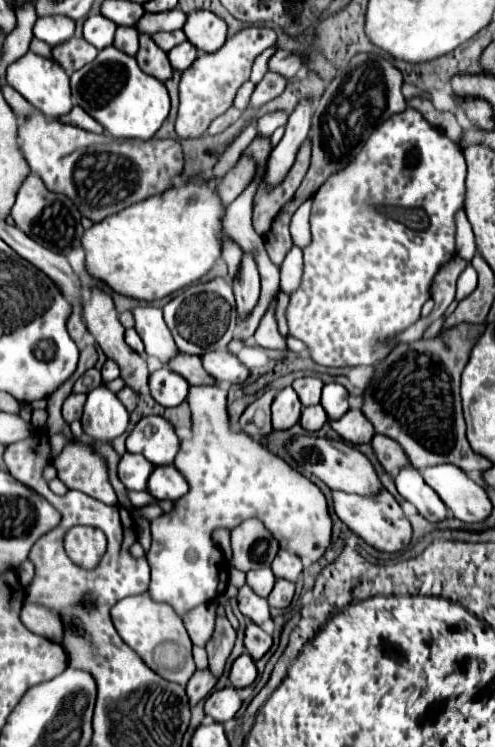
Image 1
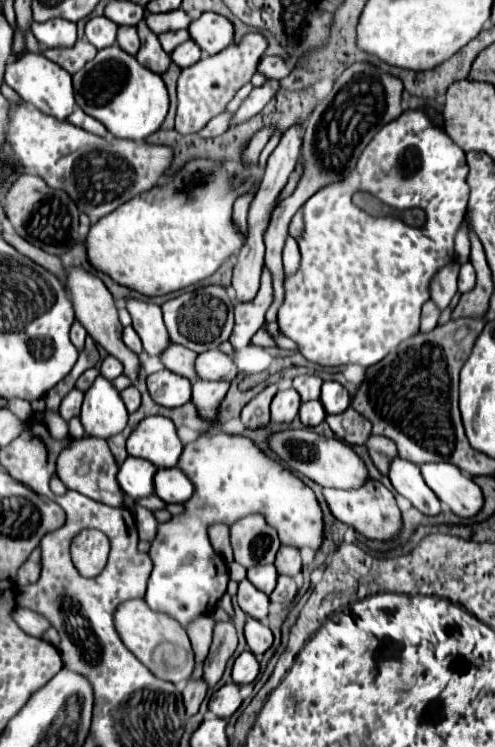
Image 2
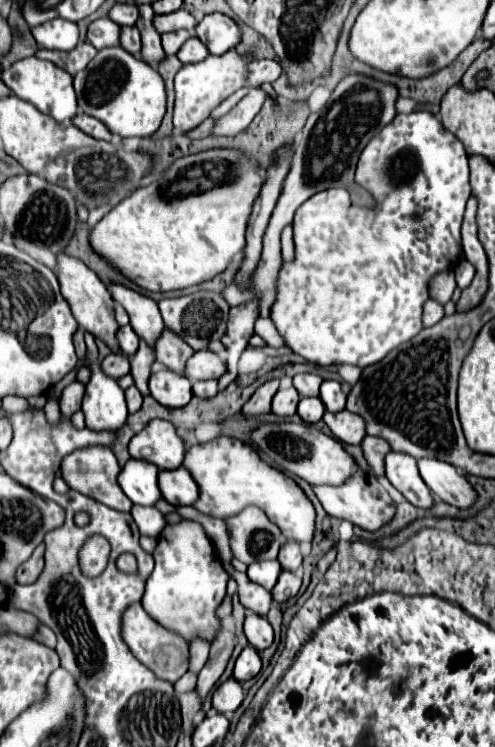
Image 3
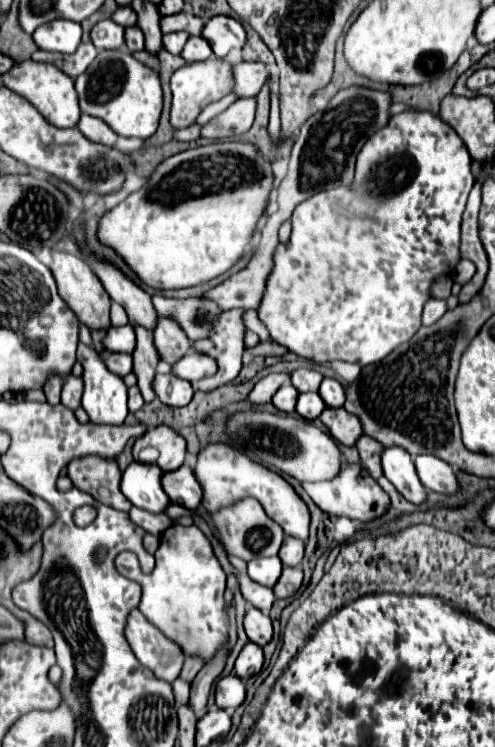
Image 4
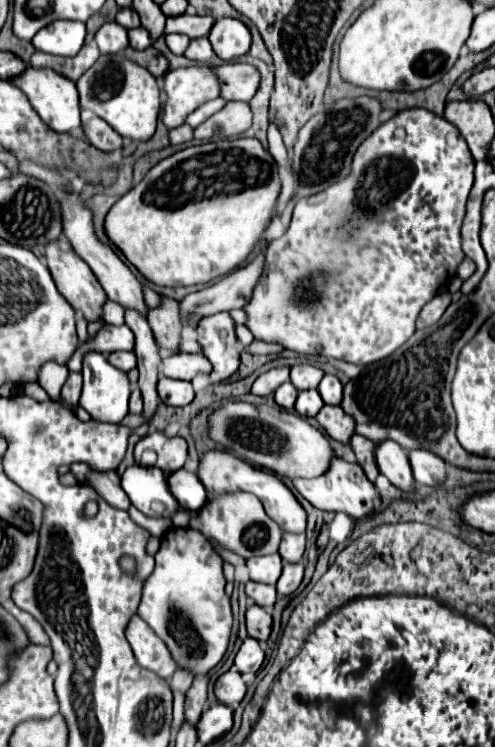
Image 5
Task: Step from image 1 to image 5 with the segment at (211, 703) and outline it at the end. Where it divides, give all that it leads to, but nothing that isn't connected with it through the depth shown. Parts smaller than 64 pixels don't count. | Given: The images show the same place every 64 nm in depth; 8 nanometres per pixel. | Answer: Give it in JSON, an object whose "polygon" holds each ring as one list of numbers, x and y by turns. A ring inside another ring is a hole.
{"polygon":[[234,666,216,680,216,684,214,684,214,694,216,694,216,698,218,698,222,704,226,704,226,706,236,706,236,704,244,698,244,694,246,694,246,684,244,684,240,672,238,672]]}

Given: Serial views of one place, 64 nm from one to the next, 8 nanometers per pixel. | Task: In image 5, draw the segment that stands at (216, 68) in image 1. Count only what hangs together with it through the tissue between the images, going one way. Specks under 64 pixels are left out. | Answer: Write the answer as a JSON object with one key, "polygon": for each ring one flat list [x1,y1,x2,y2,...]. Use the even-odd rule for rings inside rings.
{"polygon":[[208,66,176,68,162,76,162,90,166,94,162,122,166,128,180,126,190,112,200,104,218,98,218,82]]}

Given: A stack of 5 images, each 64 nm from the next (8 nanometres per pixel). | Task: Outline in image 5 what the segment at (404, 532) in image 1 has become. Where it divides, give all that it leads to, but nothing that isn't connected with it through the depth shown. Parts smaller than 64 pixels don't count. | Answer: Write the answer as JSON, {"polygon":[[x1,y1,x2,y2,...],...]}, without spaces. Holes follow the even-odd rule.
{"polygon":[[338,456,332,458,328,470,312,480,304,480,304,478,294,478,292,480,294,488,314,506,326,512,344,512,352,518,364,518,374,510,374,500,378,498,374,484,368,482,364,470,356,464,356,462,346,462]]}

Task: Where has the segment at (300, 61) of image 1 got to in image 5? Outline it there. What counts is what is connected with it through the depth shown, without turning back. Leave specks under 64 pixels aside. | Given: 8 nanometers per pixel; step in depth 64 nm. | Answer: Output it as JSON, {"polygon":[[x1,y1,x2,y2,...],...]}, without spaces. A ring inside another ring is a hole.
{"polygon":[[224,62,220,66,214,66,212,72,218,78,220,98,224,98,228,102,232,102,232,100,248,102,260,84,258,70,250,64]]}

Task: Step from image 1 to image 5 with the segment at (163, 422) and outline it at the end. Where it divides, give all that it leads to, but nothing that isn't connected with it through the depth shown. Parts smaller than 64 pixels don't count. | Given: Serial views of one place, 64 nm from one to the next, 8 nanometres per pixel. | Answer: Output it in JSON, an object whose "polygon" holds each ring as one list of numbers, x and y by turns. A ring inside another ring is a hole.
{"polygon":[[152,432,150,436,144,436,138,444,136,444,136,450,134,450,134,456,136,456,136,462,140,462,142,458,142,452,144,450,154,450,158,454,158,462,156,466,160,470,164,470,166,474,172,474,176,472,178,468,184,466,184,462,188,460,188,446,186,446,186,440,184,438,168,438,160,432]]}

